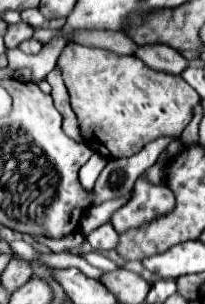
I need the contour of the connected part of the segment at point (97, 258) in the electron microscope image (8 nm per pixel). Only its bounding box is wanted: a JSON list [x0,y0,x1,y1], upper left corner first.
[78,251,119,272]

